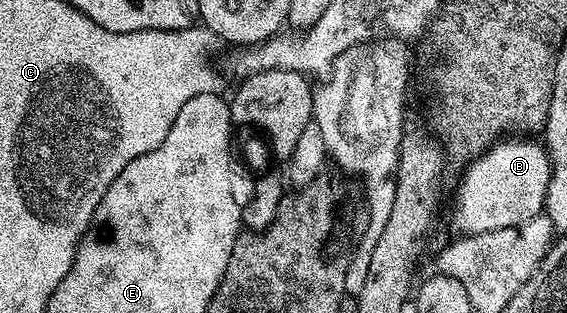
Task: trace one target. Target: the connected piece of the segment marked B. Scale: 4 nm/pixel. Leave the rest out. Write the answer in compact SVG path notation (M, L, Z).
M509 136L503 141L498 140L484 154L478 155L468 163L469 168L465 174L465 179L457 186L458 203L453 210L455 214L453 222L461 228L462 235L495 232L499 228L518 226L527 220L538 217L544 211L547 184L551 176L549 152L540 141L528 142L525 138L528 137Z

